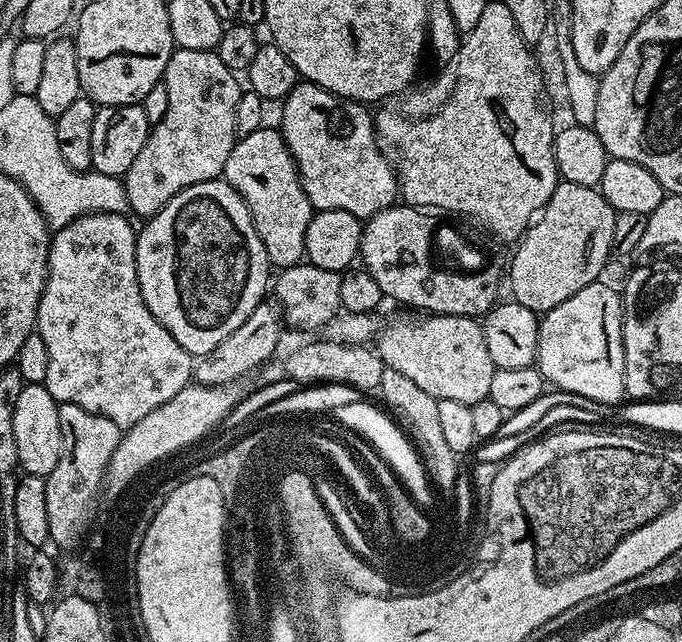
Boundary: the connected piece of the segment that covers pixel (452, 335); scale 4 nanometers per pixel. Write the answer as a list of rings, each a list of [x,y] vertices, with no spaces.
[[[404,315],[408,316],[400,316],[397,320],[390,321],[381,332],[379,329],[375,337],[374,348],[379,352],[380,361],[385,368],[406,374],[406,378],[412,379],[421,390],[426,390],[426,394],[436,400],[453,400],[471,406],[488,399],[490,378],[494,378],[497,367],[490,358],[490,350],[486,350],[481,321],[470,316]]]

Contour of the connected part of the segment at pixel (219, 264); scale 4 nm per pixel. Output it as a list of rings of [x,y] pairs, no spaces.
[[[217,178],[198,182],[194,186],[186,186],[186,190],[182,190],[177,196],[170,198],[170,202],[166,202],[164,209],[156,216],[151,217],[145,224],[148,225],[144,229],[142,227],[139,229],[136,238],[136,269],[138,270],[142,298],[146,302],[146,306],[150,306],[150,314],[154,314],[154,318],[158,318],[158,322],[162,322],[162,326],[166,326],[166,330],[170,330],[170,334],[174,334],[174,342],[178,342],[178,346],[182,346],[194,358],[207,356],[210,350],[214,350],[214,346],[218,346],[218,342],[230,338],[230,334],[234,334],[234,330],[238,330],[238,326],[242,326],[242,322],[246,322],[246,318],[250,318],[250,314],[265,299],[264,291],[267,288],[269,291],[270,288],[268,255],[254,230],[250,210],[244,199],[223,178]]]

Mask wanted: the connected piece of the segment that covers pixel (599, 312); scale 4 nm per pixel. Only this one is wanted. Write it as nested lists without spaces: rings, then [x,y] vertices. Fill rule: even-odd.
[[[597,282],[590,286],[582,286],[578,294],[566,298],[562,306],[554,306],[554,310],[543,313],[540,320],[540,333],[536,347],[535,367],[540,369],[545,381],[553,389],[573,392],[588,398],[593,405],[619,405],[625,399],[624,391],[624,312],[625,305],[620,305],[622,296],[605,282]]]

